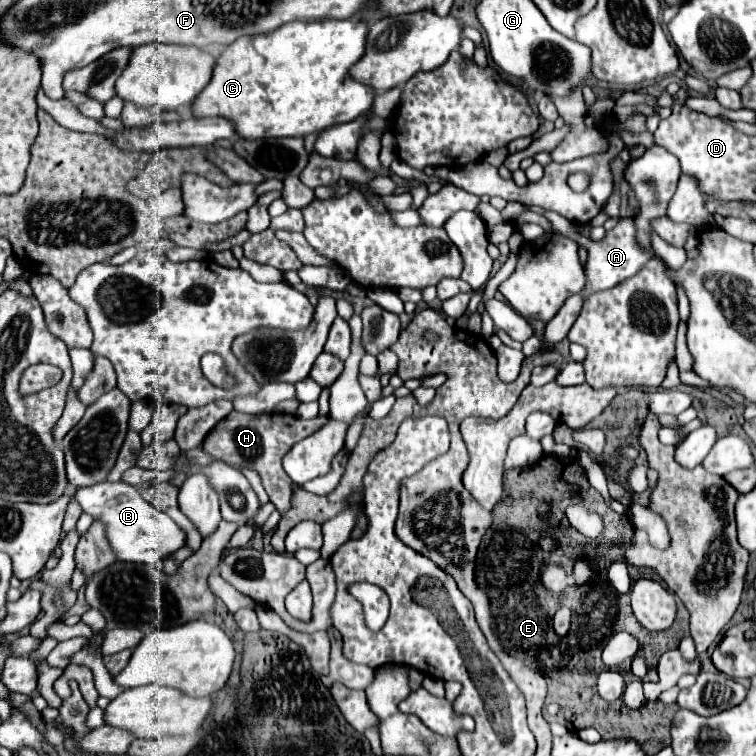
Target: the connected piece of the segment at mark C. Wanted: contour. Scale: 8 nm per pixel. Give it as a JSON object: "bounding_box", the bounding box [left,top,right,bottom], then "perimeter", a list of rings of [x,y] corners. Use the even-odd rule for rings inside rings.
{"bounding_box":[193,20,377,138],"perimeter":[[[313,20],[313,22],[287,22],[281,28],[259,34],[243,36],[229,44],[213,68],[211,84],[195,100],[193,116],[223,116],[229,118],[243,138],[279,138],[279,136],[305,136],[317,134],[329,124],[351,122],[353,118],[367,114],[375,102],[377,92],[367,84],[349,76],[349,68],[357,64],[365,54],[369,24],[367,20]]]}

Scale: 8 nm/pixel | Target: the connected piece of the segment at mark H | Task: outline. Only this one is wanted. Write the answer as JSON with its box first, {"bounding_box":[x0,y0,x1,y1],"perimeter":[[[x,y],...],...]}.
{"bounding_box":[203,412,327,512],"perimeter":[[[231,412],[227,418],[223,418],[205,438],[203,450],[213,454],[215,458],[231,464],[241,464],[247,468],[253,468],[259,472],[263,486],[269,494],[269,500],[275,504],[279,512],[285,512],[289,508],[291,500],[291,478],[283,472],[281,458],[291,450],[293,444],[307,438],[315,430],[319,430],[327,418],[313,418],[313,420],[295,420],[285,414],[259,414],[259,416],[247,416],[241,412]]]}

